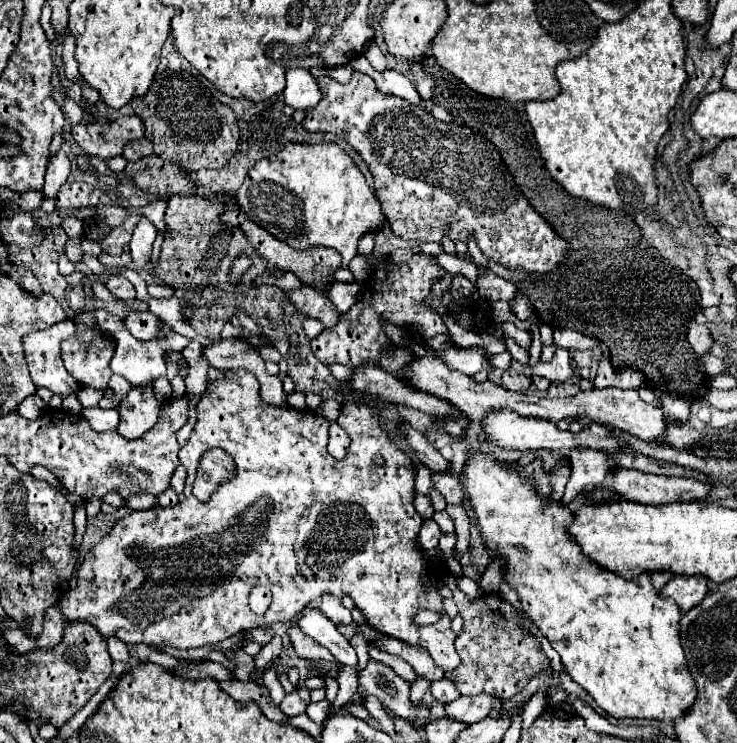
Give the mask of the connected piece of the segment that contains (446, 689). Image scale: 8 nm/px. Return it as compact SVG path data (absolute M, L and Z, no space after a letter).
M434 681L434 683L430 683L430 691L432 691L434 699L444 705L460 697L460 693L452 681Z

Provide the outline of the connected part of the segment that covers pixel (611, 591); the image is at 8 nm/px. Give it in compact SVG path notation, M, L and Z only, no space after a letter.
M474 453L474 455L468 455L466 457L466 493L470 495L470 503L476 511L476 519L480 521L480 527L482 527L482 535L484 535L484 545L486 545L486 555L490 559L496 559L496 557L504 557L506 559L506 575L504 575L504 581L518 593L520 601L522 601L522 607L524 611L532 617L534 625L546 635L546 639L550 641L550 645L560 653L562 657L562 663L566 667L566 673L582 687L590 693L590 697L596 701L596 705L600 709L604 709L608 715L612 715L614 719L658 719L658 721L676 721L680 719L682 715L688 713L690 705L694 705L696 701L696 693L698 693L698 687L690 675L690 669L688 669L688 661L686 661L686 655L684 655L684 649L680 645L680 609L674 601L670 599L660 599L656 589L652 587L652 581L650 581L650 575L644 573L644 575L638 575L634 577L632 581L626 581L622 579L620 575L616 573L610 573L606 569L602 569L600 565L596 565L592 559L588 559L582 549L574 543L574 539L566 533L566 525L572 523L574 515L572 511L568 511L564 505L560 505L558 501L546 501L542 497L538 497L536 493L536 485L534 481L526 481L522 477L518 477L518 473L514 471L504 471L502 469L502 461L496 461L488 455L482 455L482 453Z

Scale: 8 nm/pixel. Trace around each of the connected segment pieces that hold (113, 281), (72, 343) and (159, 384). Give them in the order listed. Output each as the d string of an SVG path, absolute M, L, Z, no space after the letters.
M112 275L108 281L106 281L106 289L110 293L114 293L118 299L134 299L136 297L136 291L134 291L134 285L122 277L122 275Z
M98 333L98 341L94 345L82 345L78 335L62 341L62 361L66 363L68 373L80 385L108 384L112 369L110 357L114 355L116 341L110 335Z
M160 377L153 382L154 396L158 401L163 402L172 395L172 387L166 377Z

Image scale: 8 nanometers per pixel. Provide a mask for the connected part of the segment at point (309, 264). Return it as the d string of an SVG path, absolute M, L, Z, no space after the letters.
M232 201L228 205L224 205L226 211L222 213L222 221L226 221L226 225L234 225L234 227L242 227L242 231L246 233L248 241L252 243L252 247L256 251L260 251L260 255L270 263L270 267L278 267L278 269L284 269L288 273L294 273L302 283L310 285L310 287L318 287L318 289L328 289L332 283L334 283L334 277L332 273L336 269L342 267L342 257L338 251L334 249L326 249L326 247L310 247L306 251L296 251L292 249L290 245L282 243L282 241L274 241L274 237L270 233L266 233L264 229L260 229L258 225L254 225L254 221L250 221L240 209L238 205Z

